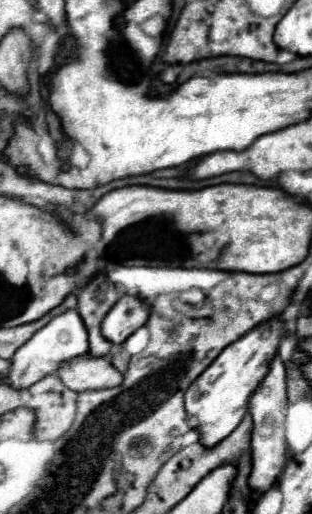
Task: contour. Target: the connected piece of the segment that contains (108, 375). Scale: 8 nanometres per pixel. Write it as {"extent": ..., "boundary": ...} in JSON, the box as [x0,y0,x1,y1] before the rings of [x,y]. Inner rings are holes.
{"extent":[55,357,123,391],"boundary":[[[75,357],[55,371],[63,383],[73,391],[95,391],[115,387],[123,381],[123,375],[105,357]]]}

